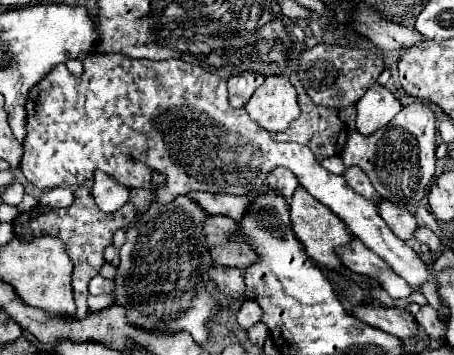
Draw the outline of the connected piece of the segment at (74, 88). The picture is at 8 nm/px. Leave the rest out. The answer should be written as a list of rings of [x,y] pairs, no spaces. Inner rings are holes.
[[[94,52],[94,54],[88,54],[88,56],[82,60],[82,64],[84,64],[84,74],[82,74],[80,78],[72,76],[72,74],[68,72],[68,68],[66,68],[64,64],[60,64],[60,66],[56,66],[44,80],[40,80],[40,82],[32,88],[32,92],[30,92],[30,98],[28,98],[28,104],[26,104],[26,112],[28,112],[28,126],[26,126],[26,130],[28,130],[28,134],[26,134],[23,141],[24,153],[19,167],[24,176],[28,178],[28,182],[32,182],[36,188],[40,188],[40,190],[50,190],[50,188],[58,188],[58,186],[76,188],[76,186],[82,186],[82,184],[86,184],[88,180],[92,180],[96,170],[102,170],[102,172],[114,176],[120,184],[124,184],[124,186],[128,186],[128,188],[140,188],[140,186],[142,186],[142,188],[148,188],[148,190],[156,192],[156,200],[158,200],[160,204],[170,204],[178,194],[184,194],[184,192],[188,192],[188,190],[224,192],[224,194],[250,194],[250,192],[256,192],[258,188],[264,186],[266,176],[268,176],[276,166],[286,166],[286,168],[290,168],[290,170],[298,176],[302,188],[306,188],[312,196],[316,196],[316,200],[320,200],[322,204],[326,204],[340,220],[344,220],[344,224],[348,226],[348,230],[350,230],[358,240],[362,240],[372,252],[376,252],[384,262],[388,262],[388,266],[390,266],[398,276],[402,276],[410,286],[422,286],[422,284],[426,284],[426,280],[430,278],[430,272],[432,272],[432,270],[418,258],[418,254],[416,254],[404,240],[400,240],[398,236],[392,234],[392,230],[390,230],[390,228],[384,224],[384,220],[380,218],[378,206],[376,206],[372,200],[366,200],[364,196],[360,196],[358,192],[354,192],[354,190],[348,186],[348,182],[344,180],[344,176],[336,176],[336,174],[330,174],[328,170],[324,170],[322,164],[314,158],[314,154],[312,154],[312,150],[310,150],[308,146],[292,144],[292,142],[288,142],[288,144],[274,142],[274,140],[270,138],[270,134],[268,134],[264,128],[260,128],[260,126],[246,114],[244,108],[238,108],[238,110],[232,108],[232,106],[228,104],[226,80],[222,80],[222,78],[218,78],[218,76],[206,72],[206,70],[200,68],[200,66],[186,64],[186,62],[182,62],[182,60],[152,62],[152,60],[134,60],[134,58],[128,58],[128,56],[116,56],[116,54],[100,54],[100,52]],[[154,172],[158,172],[158,174],[164,176],[164,184],[162,184],[162,186],[156,186],[156,188],[154,188],[154,184],[152,184],[152,174],[154,174]]]

